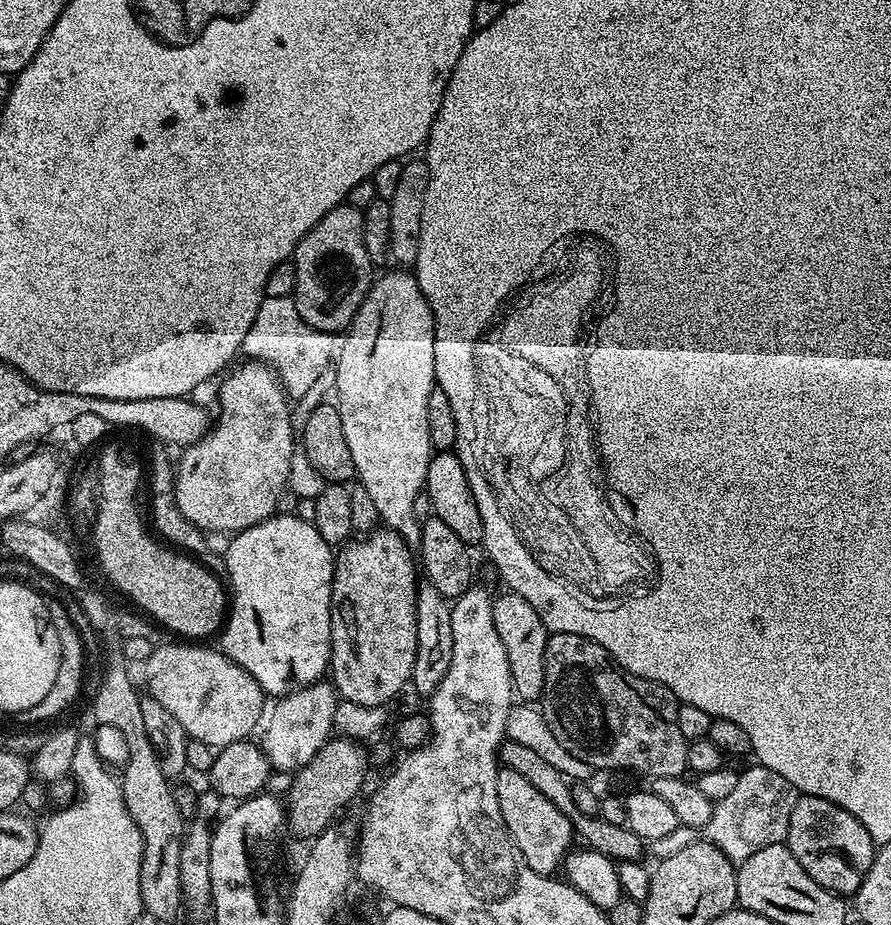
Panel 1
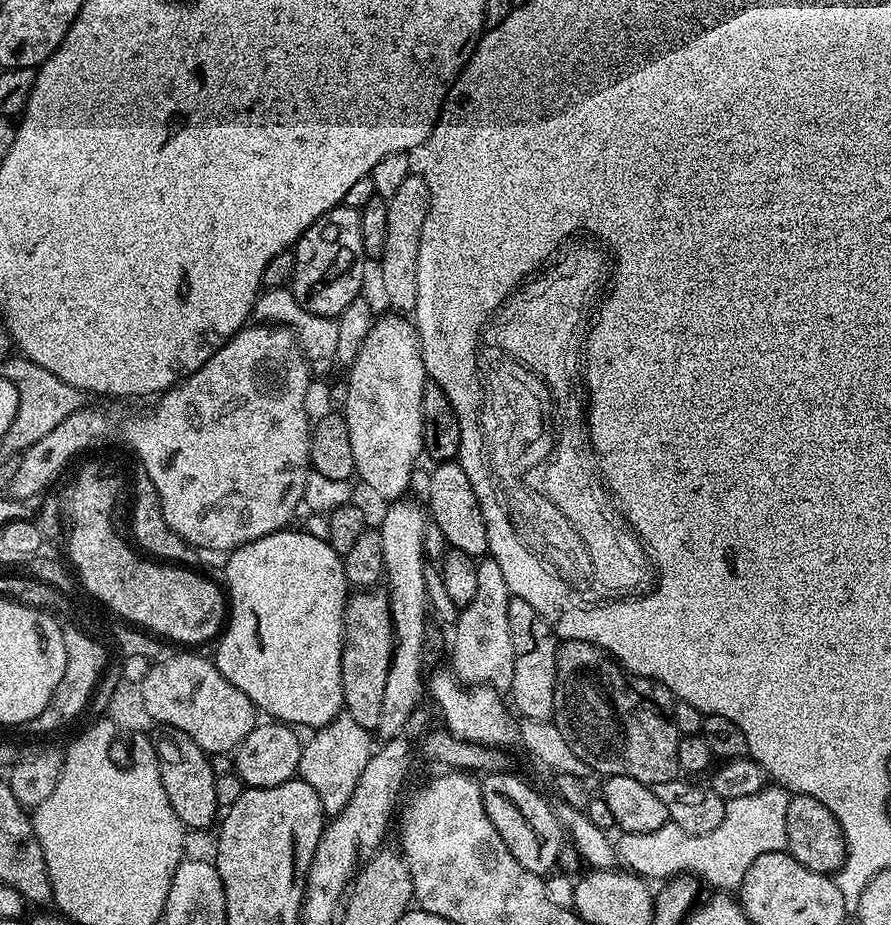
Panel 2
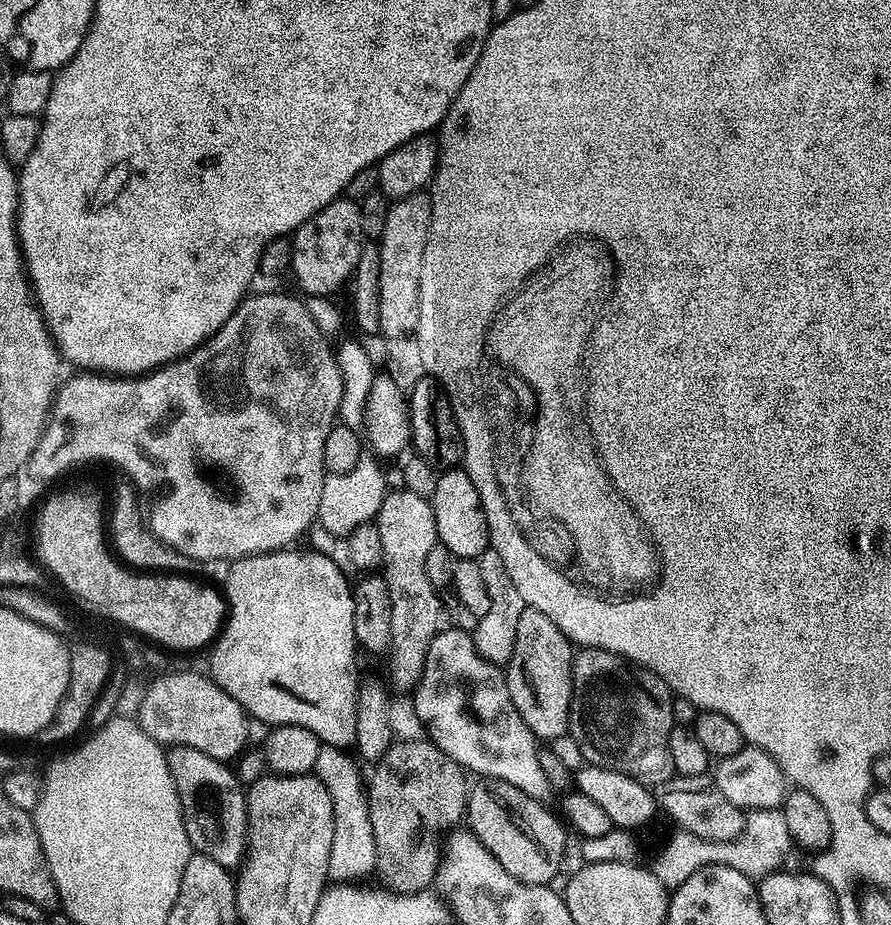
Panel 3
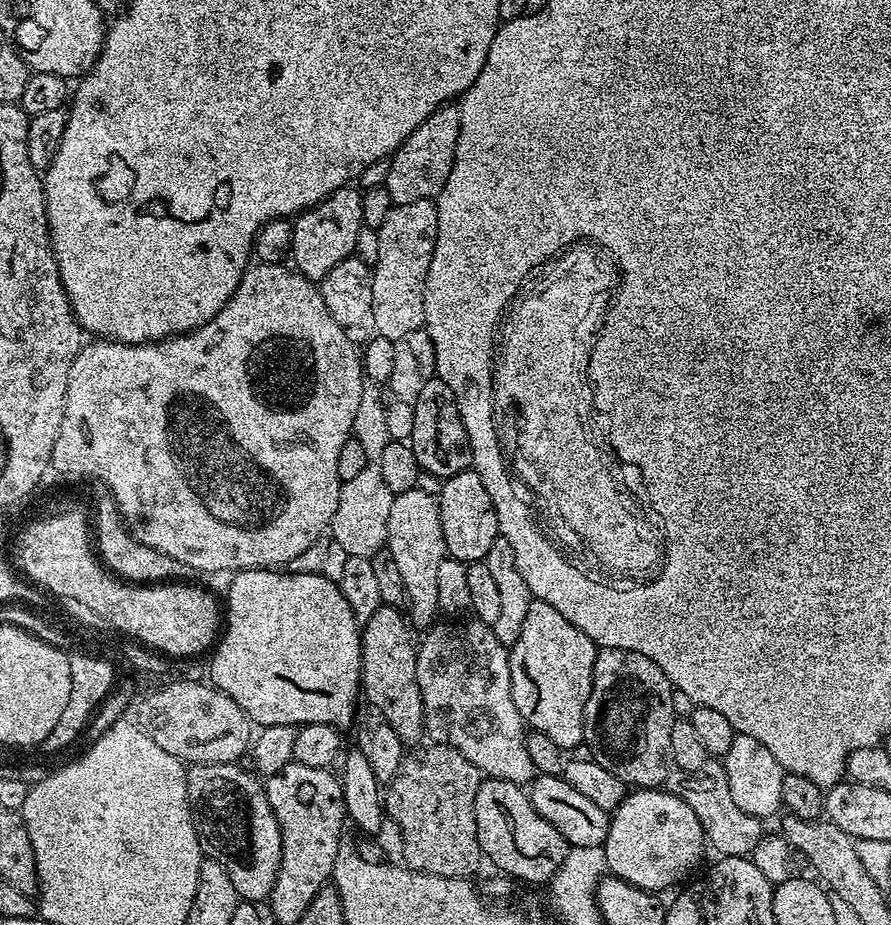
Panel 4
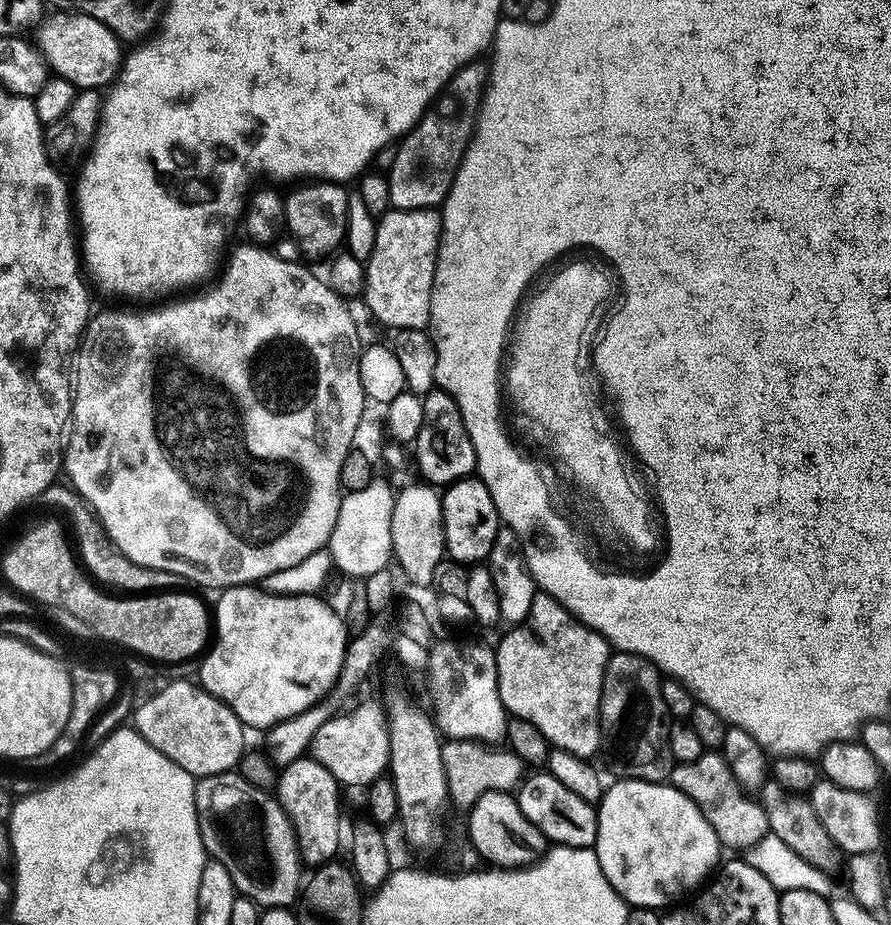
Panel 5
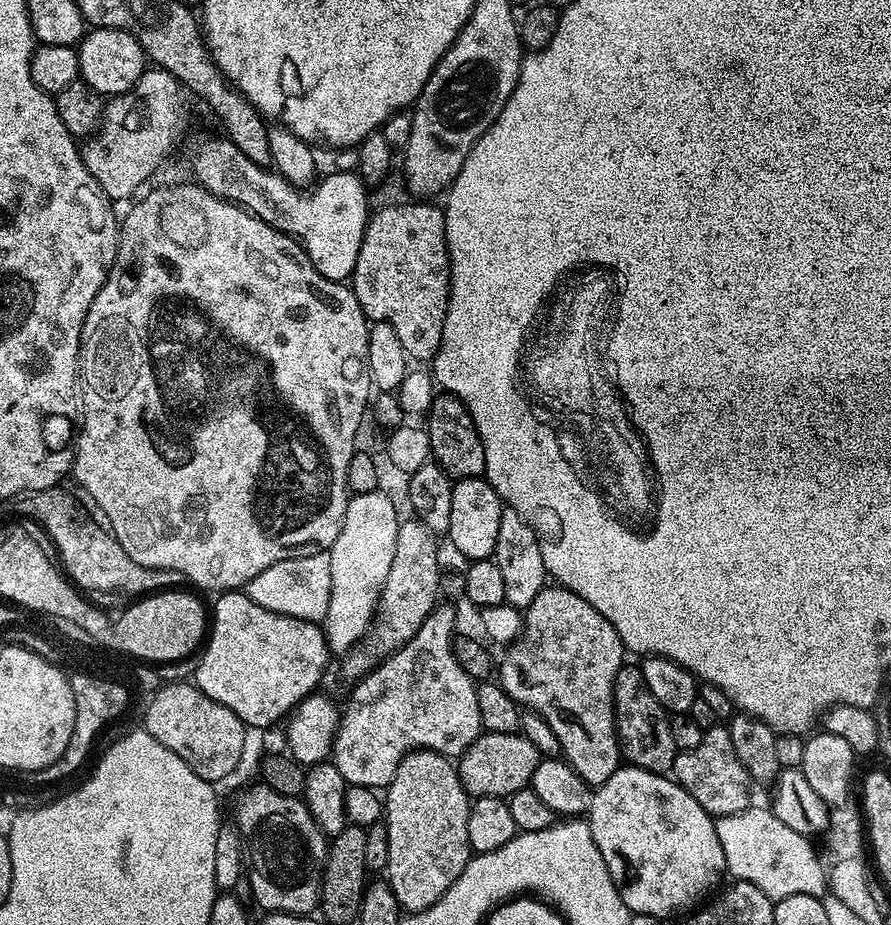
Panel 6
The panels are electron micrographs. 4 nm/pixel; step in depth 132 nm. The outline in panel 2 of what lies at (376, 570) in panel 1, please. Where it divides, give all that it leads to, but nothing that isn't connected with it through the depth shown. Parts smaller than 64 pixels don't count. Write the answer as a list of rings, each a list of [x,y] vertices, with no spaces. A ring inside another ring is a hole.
[[[356,590],[344,610],[342,686],[346,714],[366,731],[375,733],[382,722],[382,694],[392,661],[392,606],[387,591]]]

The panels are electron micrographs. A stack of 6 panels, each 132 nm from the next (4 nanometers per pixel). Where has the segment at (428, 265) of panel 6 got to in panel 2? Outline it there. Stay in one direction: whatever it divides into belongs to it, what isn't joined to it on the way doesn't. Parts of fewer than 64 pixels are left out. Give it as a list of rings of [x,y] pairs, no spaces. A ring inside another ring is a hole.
[[[409,174],[406,182],[398,186],[393,196],[387,197],[386,210],[386,250],[378,262],[380,284],[384,287],[384,296],[393,304],[395,311],[408,314],[418,302],[418,246],[422,222],[430,210],[430,190],[423,175]]]

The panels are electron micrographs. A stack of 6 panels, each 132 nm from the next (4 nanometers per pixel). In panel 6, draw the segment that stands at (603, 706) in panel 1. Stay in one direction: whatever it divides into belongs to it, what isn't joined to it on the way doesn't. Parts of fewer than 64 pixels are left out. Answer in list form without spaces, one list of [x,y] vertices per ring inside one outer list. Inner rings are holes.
[[[625,663],[618,670],[612,705],[616,711],[616,737],[621,757],[629,765],[642,770],[671,773],[678,749],[674,734],[670,734],[670,713],[661,706],[658,698],[654,698],[654,694],[650,694],[650,686],[646,686],[646,678],[642,678],[642,670],[635,663]]]

